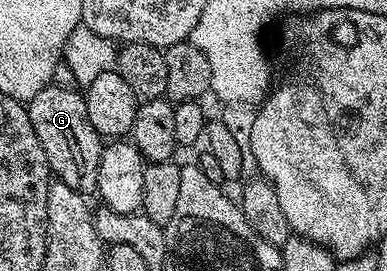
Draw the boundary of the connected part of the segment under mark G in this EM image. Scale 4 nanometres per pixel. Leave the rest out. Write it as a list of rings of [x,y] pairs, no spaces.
[[[51,83],[44,91],[40,91],[40,95],[36,95],[28,102],[28,108],[32,127],[36,131],[36,139],[40,139],[40,147],[44,147],[44,155],[50,164],[51,174],[83,195],[89,194],[89,189],[90,192],[97,190],[98,168],[100,167],[100,155],[104,148],[104,138],[96,131],[96,127],[92,127],[92,119],[88,119],[85,96],[77,88],[66,88]]]

